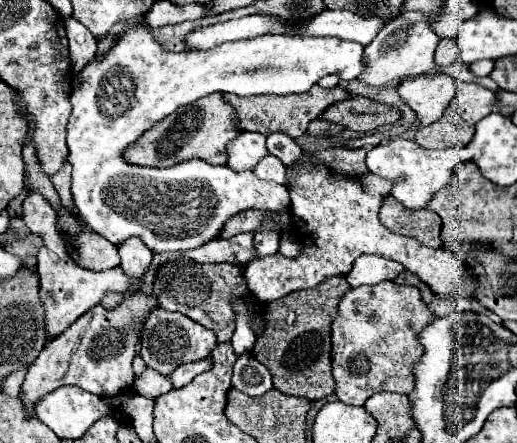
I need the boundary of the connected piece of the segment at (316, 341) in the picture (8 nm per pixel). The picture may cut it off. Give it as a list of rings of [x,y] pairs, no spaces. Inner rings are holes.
[[[343,275],[329,277],[307,291],[295,291],[275,299],[265,307],[265,331],[257,337],[253,357],[261,361],[273,375],[273,387],[285,395],[305,397],[309,401],[323,399],[333,393],[331,375],[331,323],[337,317],[337,305],[349,291]]]

